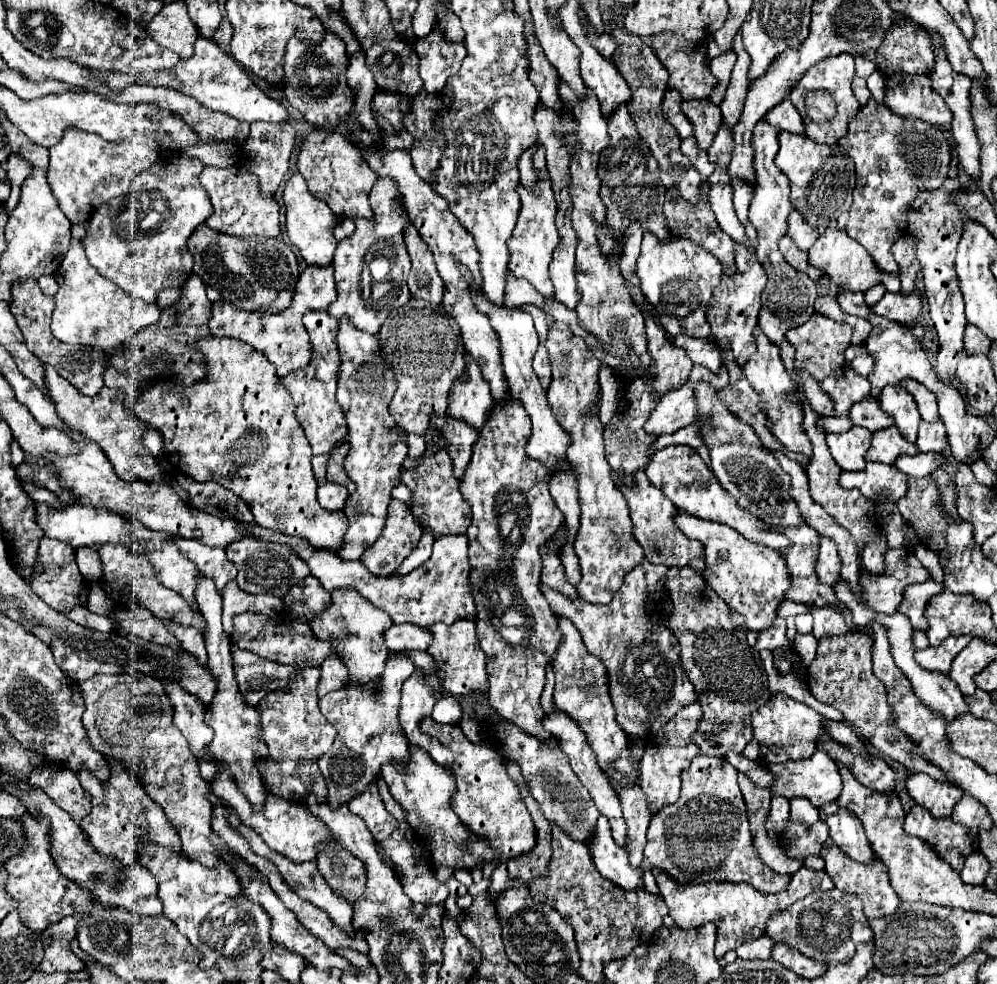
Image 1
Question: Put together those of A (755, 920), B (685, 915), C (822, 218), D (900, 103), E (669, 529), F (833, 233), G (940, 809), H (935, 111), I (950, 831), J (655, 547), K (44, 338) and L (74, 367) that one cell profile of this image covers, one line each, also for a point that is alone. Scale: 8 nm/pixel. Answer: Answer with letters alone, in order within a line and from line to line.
A B
C
D H
E J
F
G
I
K L

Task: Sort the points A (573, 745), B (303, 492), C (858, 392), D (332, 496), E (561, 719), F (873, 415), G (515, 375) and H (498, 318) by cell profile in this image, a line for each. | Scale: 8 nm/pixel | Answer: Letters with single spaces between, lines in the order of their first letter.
A E
B
C
D
F
G H

